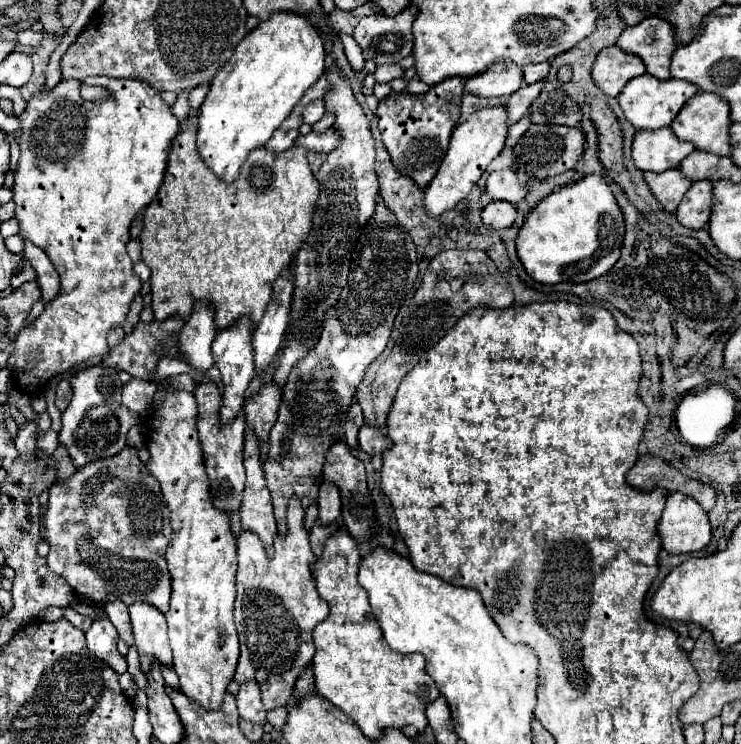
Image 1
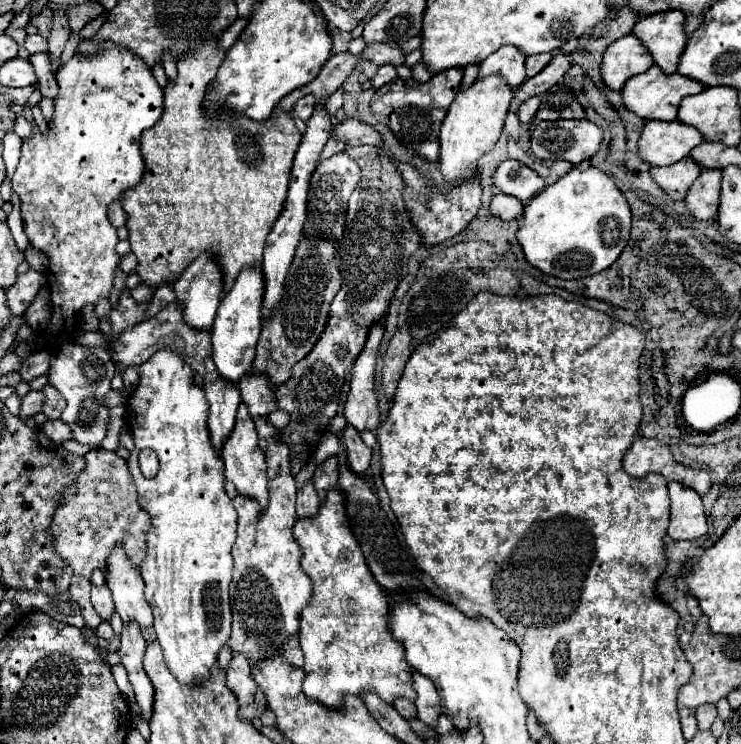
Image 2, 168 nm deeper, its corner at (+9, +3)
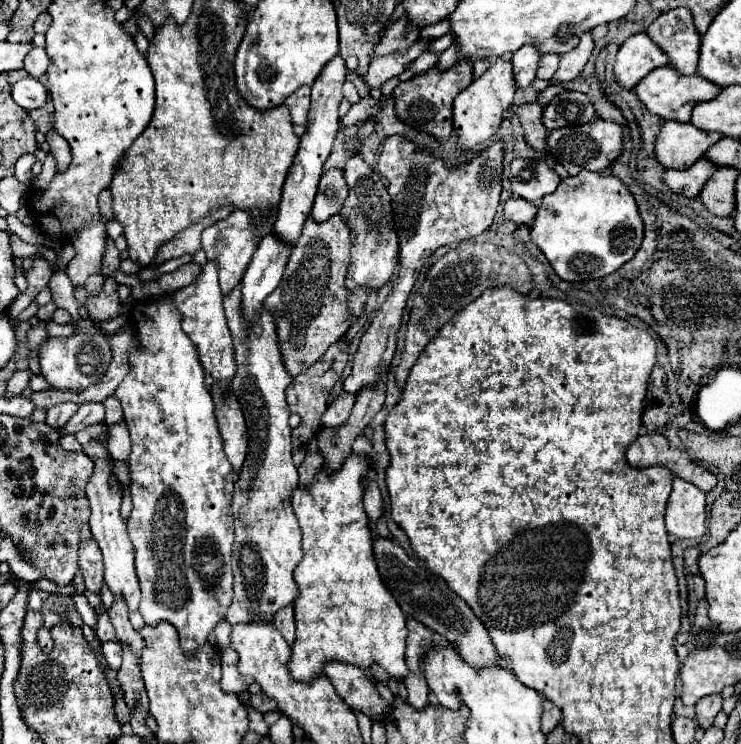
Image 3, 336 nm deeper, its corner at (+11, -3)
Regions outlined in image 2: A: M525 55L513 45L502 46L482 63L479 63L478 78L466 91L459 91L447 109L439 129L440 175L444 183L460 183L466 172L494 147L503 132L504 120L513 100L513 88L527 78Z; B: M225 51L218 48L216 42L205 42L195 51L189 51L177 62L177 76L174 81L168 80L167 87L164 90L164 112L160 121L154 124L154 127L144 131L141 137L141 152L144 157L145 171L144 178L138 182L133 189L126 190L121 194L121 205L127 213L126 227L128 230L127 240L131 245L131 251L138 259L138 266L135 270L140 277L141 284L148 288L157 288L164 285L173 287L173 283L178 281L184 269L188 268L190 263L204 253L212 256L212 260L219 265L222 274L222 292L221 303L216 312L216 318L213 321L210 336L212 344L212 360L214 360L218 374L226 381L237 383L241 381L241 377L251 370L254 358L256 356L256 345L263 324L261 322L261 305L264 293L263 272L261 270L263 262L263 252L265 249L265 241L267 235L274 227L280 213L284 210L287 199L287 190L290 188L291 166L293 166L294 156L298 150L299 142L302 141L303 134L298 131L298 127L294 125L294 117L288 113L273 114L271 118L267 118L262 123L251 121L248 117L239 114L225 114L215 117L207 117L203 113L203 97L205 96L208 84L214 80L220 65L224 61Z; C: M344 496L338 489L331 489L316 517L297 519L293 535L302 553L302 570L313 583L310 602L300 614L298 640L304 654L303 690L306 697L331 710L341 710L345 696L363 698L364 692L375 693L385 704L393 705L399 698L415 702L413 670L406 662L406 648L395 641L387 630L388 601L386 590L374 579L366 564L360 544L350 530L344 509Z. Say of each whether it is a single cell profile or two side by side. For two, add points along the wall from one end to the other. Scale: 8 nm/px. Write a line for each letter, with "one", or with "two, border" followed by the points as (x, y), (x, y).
A: two, border (477, 80), (490, 74), (498, 74), (513, 87)
B: two, border (260, 269), (247, 265), (237, 275), (223, 300)
C: one

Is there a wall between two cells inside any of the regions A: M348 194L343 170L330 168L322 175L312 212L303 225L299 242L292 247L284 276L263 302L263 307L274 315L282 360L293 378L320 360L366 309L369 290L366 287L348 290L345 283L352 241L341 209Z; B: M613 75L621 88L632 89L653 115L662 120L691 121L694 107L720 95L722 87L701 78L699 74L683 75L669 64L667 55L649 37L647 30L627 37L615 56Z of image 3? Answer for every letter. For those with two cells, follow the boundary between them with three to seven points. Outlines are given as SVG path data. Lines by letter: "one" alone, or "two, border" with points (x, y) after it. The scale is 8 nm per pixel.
A: two, border (340, 212), (338, 211), (322, 221), (317, 221), (311, 214)
B: two, border (668, 64), (663, 64), (650, 70), (633, 87), (633, 90)

